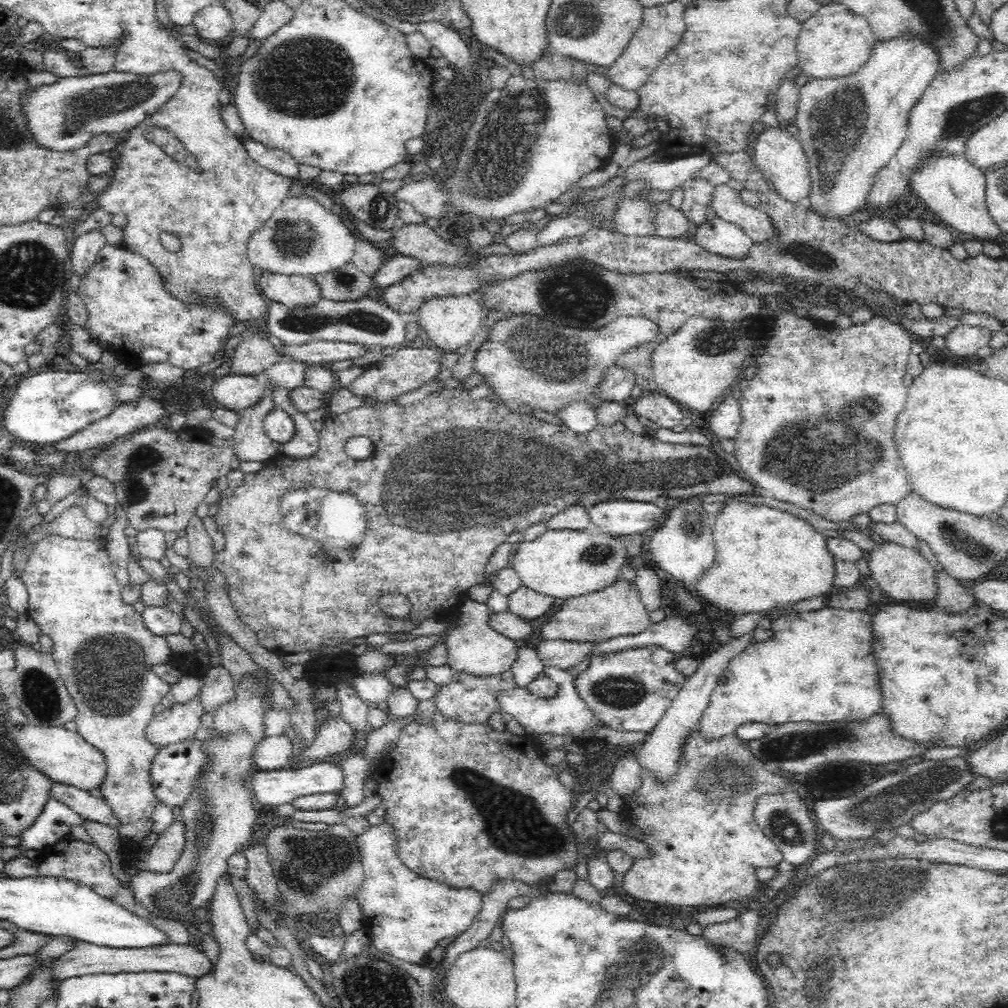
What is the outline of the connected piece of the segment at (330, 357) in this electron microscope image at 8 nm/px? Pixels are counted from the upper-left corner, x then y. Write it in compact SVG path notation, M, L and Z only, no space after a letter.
M312 340L312 342L302 345L286 345L284 349L278 350L281 350L285 356L289 356L289 360L322 365L366 356L370 352L371 346L370 344L326 342L324 340Z

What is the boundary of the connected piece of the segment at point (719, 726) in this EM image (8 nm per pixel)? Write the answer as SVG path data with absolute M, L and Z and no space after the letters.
M828 607L822 608L822 610L810 610L810 612L798 612L793 613L781 613L771 617L765 622L765 625L772 632L770 638L762 640L762 642L752 642L746 649L740 651L736 656L730 659L730 662L724 667L723 674L726 676L726 684L722 685L718 683L718 686L714 688L712 696L708 706L702 712L702 733L708 735L710 738L721 737L725 734L734 733L736 729L740 728L743 724L748 722L762 723L766 725L776 726L780 724L786 724L788 722L804 722L812 721L815 723L827 723L864 720L873 714L882 713L883 706L883 693L880 679L879 662L876 659L875 651L875 635L874 632L874 620L873 616L866 614L862 610L843 610L842 608Z

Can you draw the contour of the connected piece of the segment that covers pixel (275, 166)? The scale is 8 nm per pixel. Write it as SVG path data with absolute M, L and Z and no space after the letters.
M240 138L243 146L258 164L280 176L297 180L299 176L299 164L296 159L286 152L268 149L250 138Z

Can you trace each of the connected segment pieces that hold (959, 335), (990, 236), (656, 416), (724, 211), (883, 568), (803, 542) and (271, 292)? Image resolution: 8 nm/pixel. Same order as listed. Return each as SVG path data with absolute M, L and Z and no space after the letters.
M958 325L944 337L946 349L956 356L975 355L992 338L992 330L986 326Z
M965 157L930 158L911 179L908 189L940 218L942 225L954 227L960 238L993 242L1002 236L1002 229L993 220L986 205L985 173Z
M645 391L632 403L637 416L644 416L662 428L674 428L682 422L683 406L659 391Z
M726 184L716 185L710 212L725 221L737 224L753 243L776 240L776 225L763 210L746 205L739 192Z
M886 541L879 543L879 548L867 555L867 563L874 583L880 587L883 595L886 594L892 600L923 607L923 604L939 596L936 571L917 551Z
M736 500L728 501L720 508L718 515L713 518L714 527L714 538L715 538L715 550L716 558L714 562L705 570L693 587L696 589L698 594L703 600L706 600L709 604L716 607L717 609L728 611L729 613L738 616L754 612L766 612L772 611L773 609L782 609L787 605L791 605L800 602L804 599L812 597L825 597L832 588L834 588L834 572L835 572L835 559L831 554L831 551L827 546L827 538L824 537L820 531L816 531L806 520L796 517L788 512L781 511L780 509L768 507L765 505L756 505L748 502L736 502Z
M263 270L259 286L270 300L287 305L311 305L321 296L320 287L304 275L276 274Z

